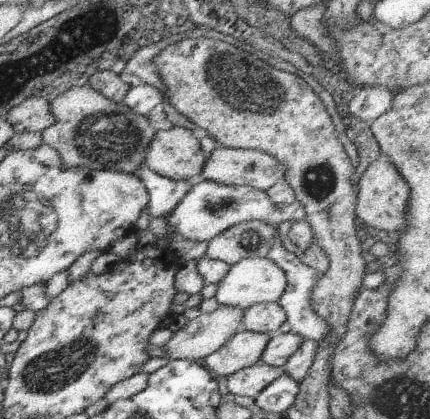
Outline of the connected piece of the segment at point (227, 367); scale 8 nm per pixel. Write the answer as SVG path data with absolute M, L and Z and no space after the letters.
M238 332L219 349L200 362L215 379L228 378L237 371L253 365L260 359L261 352L271 335L267 332Z

